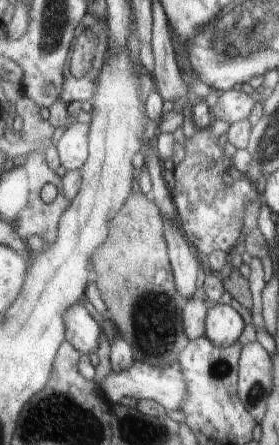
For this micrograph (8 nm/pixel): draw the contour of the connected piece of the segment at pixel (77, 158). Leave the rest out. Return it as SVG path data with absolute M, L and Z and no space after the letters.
M77 123L66 130L57 149L63 166L69 171L82 169L91 156L91 123Z

